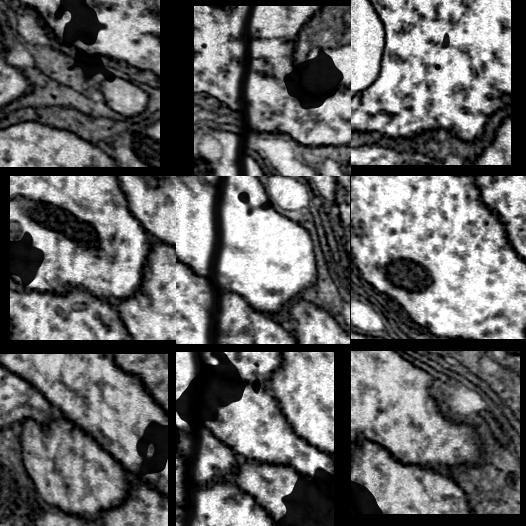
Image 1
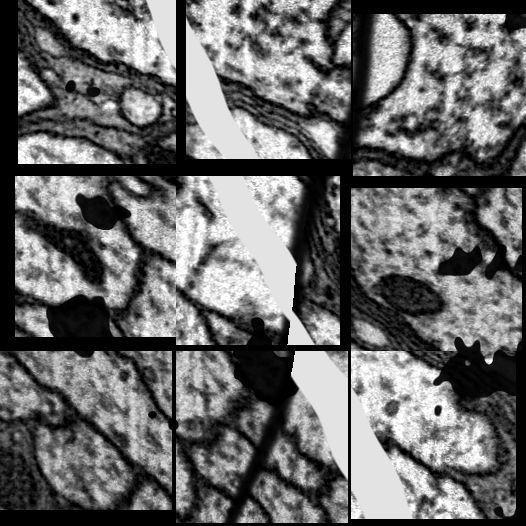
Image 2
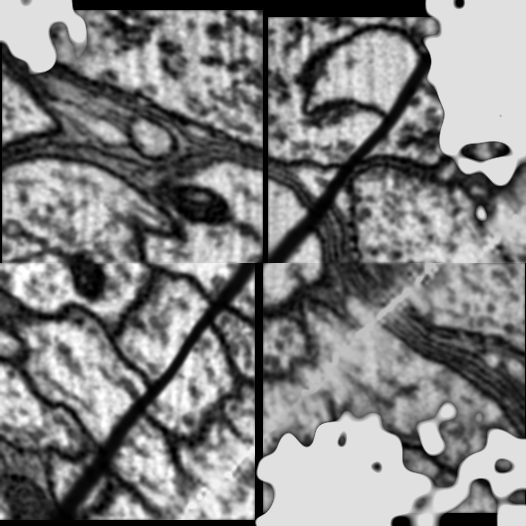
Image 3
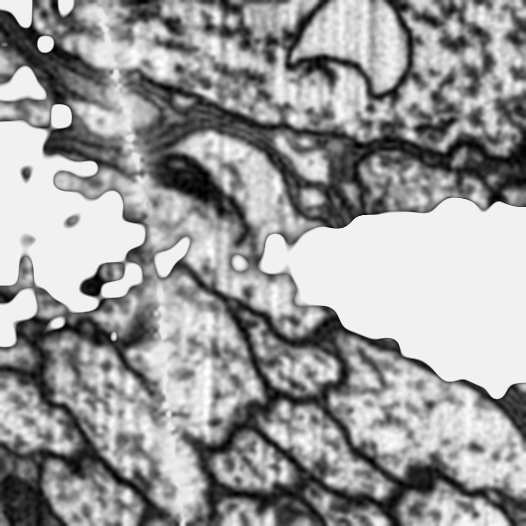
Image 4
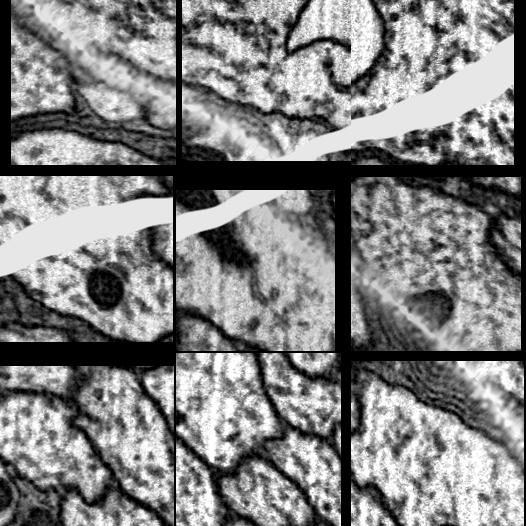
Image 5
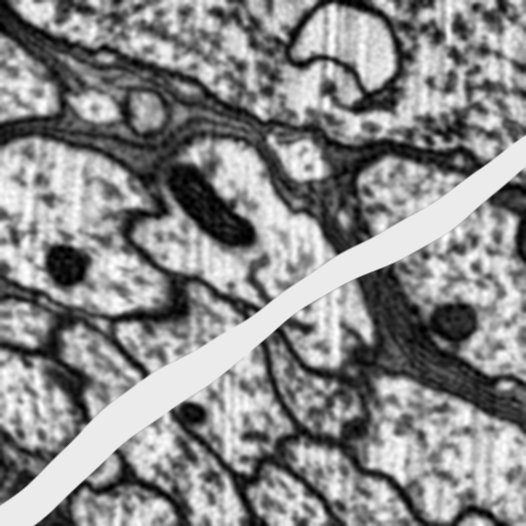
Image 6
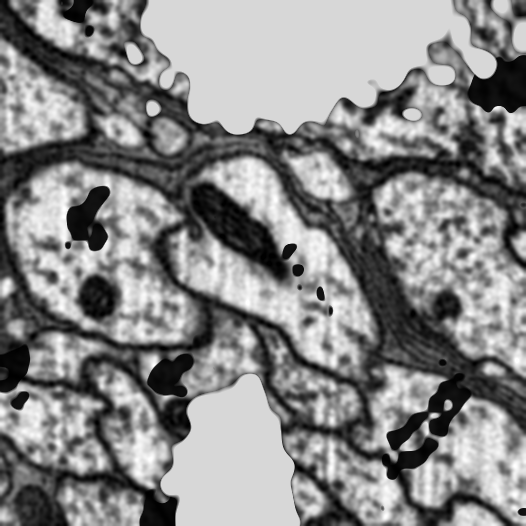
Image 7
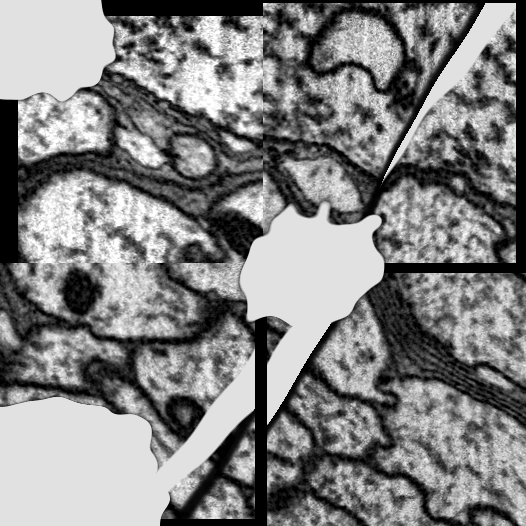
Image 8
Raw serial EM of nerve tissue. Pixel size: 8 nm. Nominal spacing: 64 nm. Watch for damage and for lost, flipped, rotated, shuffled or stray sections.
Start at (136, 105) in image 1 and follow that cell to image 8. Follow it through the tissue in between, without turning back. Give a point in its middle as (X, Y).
(192, 157)

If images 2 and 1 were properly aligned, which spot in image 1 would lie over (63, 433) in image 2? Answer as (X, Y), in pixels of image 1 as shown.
(56, 446)

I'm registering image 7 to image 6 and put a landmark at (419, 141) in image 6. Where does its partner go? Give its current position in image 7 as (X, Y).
(428, 150)

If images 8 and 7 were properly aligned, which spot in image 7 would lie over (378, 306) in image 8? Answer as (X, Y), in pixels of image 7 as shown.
(378, 296)

